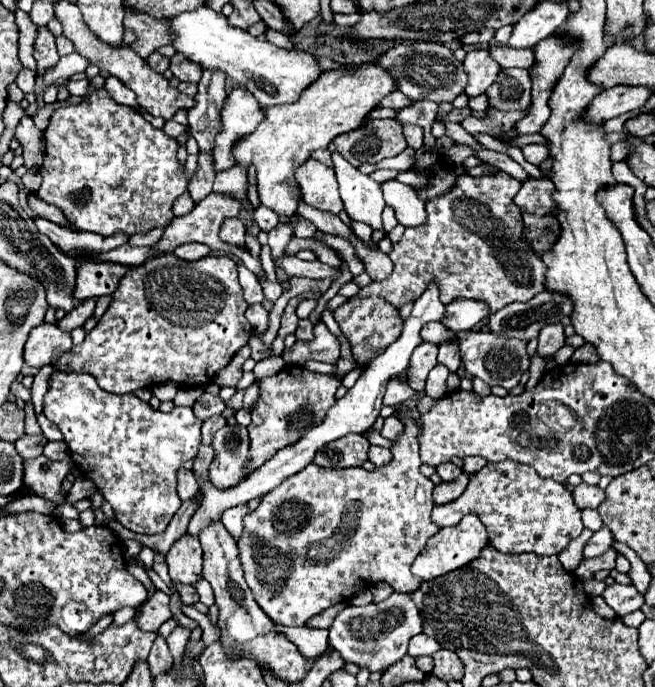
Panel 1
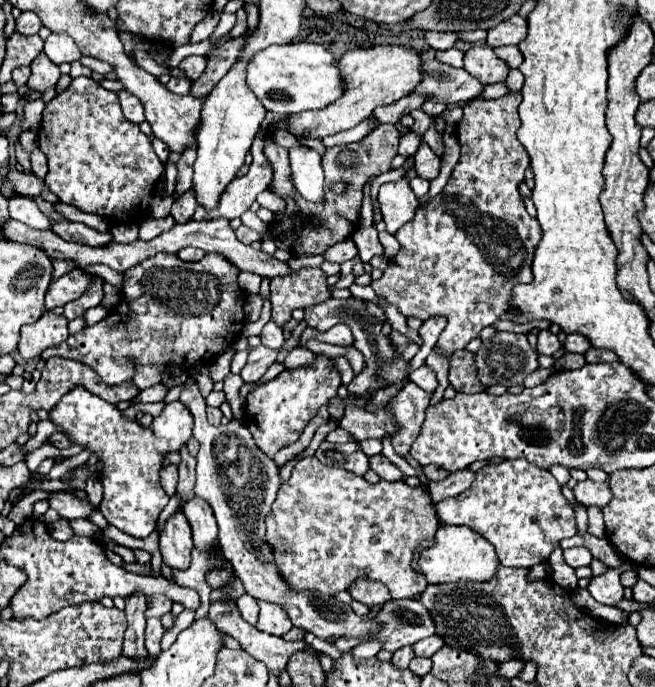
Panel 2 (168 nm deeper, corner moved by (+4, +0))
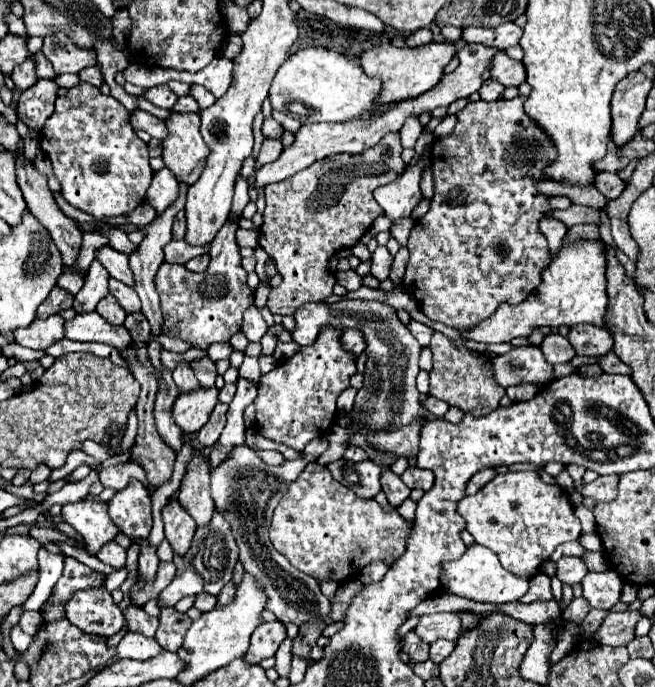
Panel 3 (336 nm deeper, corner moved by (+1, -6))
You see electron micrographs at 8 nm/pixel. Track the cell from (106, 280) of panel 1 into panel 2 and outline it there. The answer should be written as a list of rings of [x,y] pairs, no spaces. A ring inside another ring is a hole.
[[[75,269],[59,279],[53,279],[49,283],[47,295],[45,295],[45,309],[53,309],[57,305],[65,305],[77,297],[81,297],[81,291],[89,287],[89,279],[93,275],[85,275],[81,269]]]

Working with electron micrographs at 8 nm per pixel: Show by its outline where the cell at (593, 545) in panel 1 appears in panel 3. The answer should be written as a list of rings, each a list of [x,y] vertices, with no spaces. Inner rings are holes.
[[[562,557],[556,565],[558,565],[558,579],[568,585],[582,581],[584,573],[588,573],[588,569],[580,557]]]

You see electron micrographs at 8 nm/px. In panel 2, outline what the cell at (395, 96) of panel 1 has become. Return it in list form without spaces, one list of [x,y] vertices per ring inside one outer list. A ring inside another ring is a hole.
[[[415,111],[411,117],[415,119],[413,131],[415,131],[415,133],[419,133],[419,135],[423,135],[423,133],[427,131],[427,127],[431,125],[431,121],[429,121],[429,115],[427,115],[427,113],[423,113],[423,111]]]

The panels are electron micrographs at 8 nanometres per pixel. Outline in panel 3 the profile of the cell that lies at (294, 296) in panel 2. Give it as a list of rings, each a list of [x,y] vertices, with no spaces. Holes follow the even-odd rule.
[[[388,133],[376,143],[374,147],[366,149],[360,155],[334,155],[326,157],[324,161],[312,163],[308,169],[264,187],[266,193],[266,209],[264,209],[264,223],[260,229],[260,247],[276,261],[278,273],[282,275],[282,283],[270,291],[268,307],[274,315],[294,315],[298,307],[308,301],[324,301],[332,295],[332,287],[336,283],[334,273],[328,269],[328,259],[342,249],[354,247],[364,233],[370,231],[372,221],[382,215],[380,205],[376,203],[372,191],[380,185],[396,181],[404,173],[404,161],[400,157],[402,145],[398,133]]]

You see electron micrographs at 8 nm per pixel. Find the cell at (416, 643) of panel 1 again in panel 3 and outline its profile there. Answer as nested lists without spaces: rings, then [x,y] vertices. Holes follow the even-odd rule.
[[[438,639],[434,643],[430,643],[430,659],[434,663],[442,663],[454,649],[454,641],[446,641],[446,639]]]

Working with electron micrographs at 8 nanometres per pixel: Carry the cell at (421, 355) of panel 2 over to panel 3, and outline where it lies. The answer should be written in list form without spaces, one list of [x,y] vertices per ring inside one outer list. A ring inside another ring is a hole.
[[[410,321],[408,329],[410,329],[410,333],[416,337],[416,341],[420,345],[424,345],[424,347],[430,345],[430,339],[432,339],[432,333],[434,333],[434,329],[430,325],[424,325],[420,321]]]

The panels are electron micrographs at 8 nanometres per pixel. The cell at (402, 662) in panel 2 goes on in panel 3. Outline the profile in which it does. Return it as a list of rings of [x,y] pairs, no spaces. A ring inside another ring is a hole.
[[[410,631],[406,635],[406,639],[402,641],[402,651],[412,659],[412,663],[420,663],[420,661],[426,661],[428,659],[428,645],[422,643],[414,631]]]

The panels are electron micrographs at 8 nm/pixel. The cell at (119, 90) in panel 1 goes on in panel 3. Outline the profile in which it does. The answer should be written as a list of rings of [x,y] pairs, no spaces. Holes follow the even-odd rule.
[[[136,109],[130,113],[130,123],[134,129],[142,129],[146,131],[148,135],[156,137],[156,139],[164,139],[166,137],[166,125],[162,119],[142,111],[142,109]]]

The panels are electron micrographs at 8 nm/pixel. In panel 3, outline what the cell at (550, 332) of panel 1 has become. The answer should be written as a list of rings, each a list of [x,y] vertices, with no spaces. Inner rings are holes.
[[[550,333],[544,337],[542,345],[540,345],[542,353],[544,353],[544,359],[552,365],[556,363],[568,363],[576,353],[574,353],[574,347],[570,345],[570,341],[558,333]]]

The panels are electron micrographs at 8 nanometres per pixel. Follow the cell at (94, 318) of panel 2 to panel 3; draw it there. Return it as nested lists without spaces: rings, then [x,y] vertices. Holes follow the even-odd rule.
[[[108,293],[96,307],[96,311],[110,323],[110,325],[124,325],[126,311],[118,305],[118,301]]]

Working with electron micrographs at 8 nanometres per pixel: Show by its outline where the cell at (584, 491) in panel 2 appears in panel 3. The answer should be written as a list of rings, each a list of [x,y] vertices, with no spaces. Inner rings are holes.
[[[608,475],[608,477],[598,477],[594,483],[582,485],[580,493],[584,499],[594,499],[596,503],[608,503],[614,501],[618,495],[618,479],[616,475]]]

